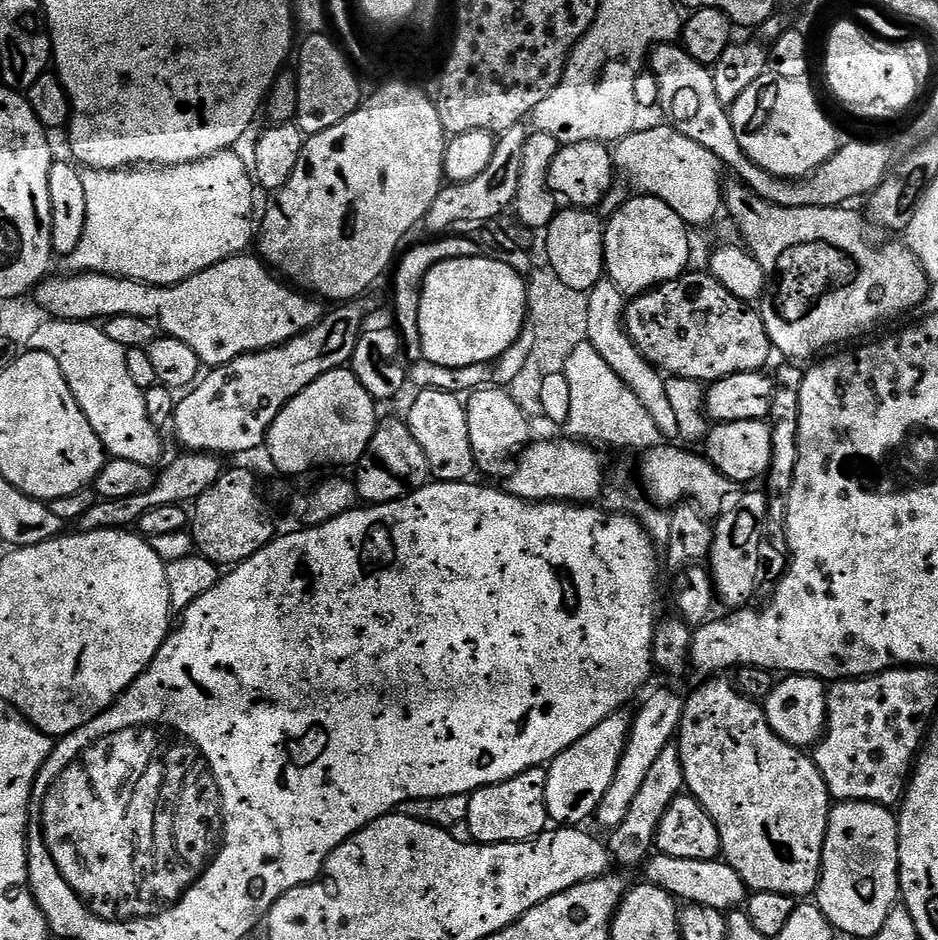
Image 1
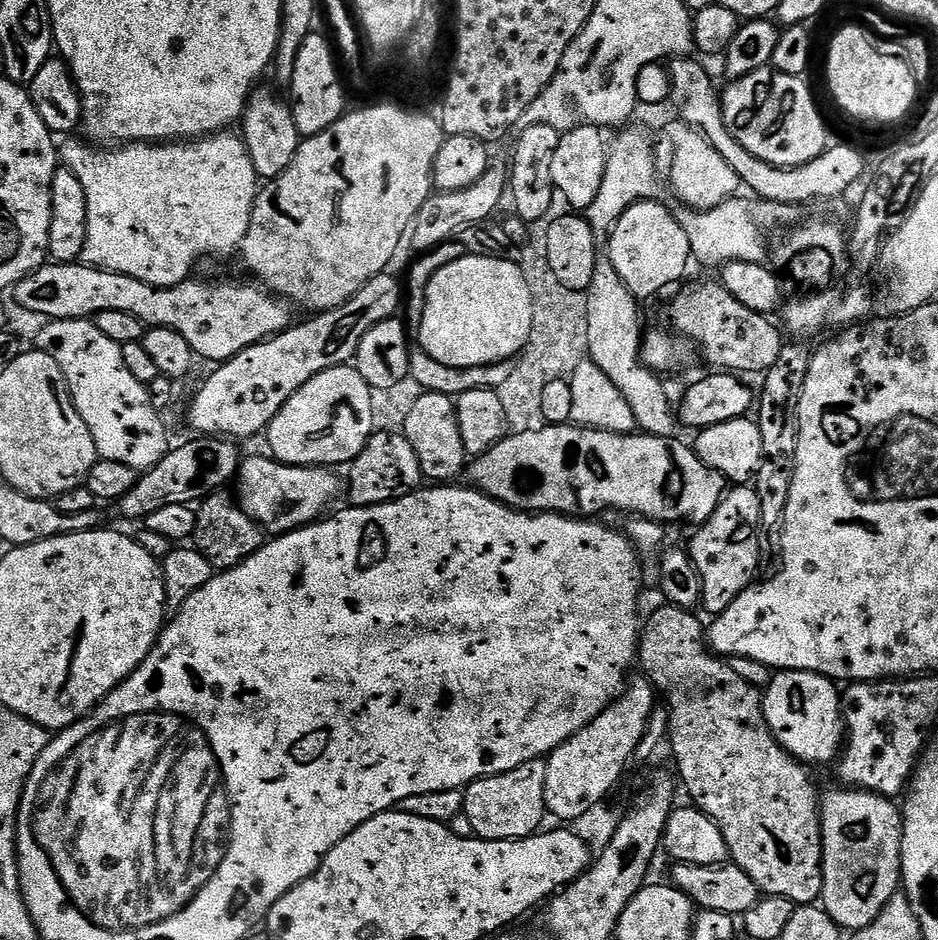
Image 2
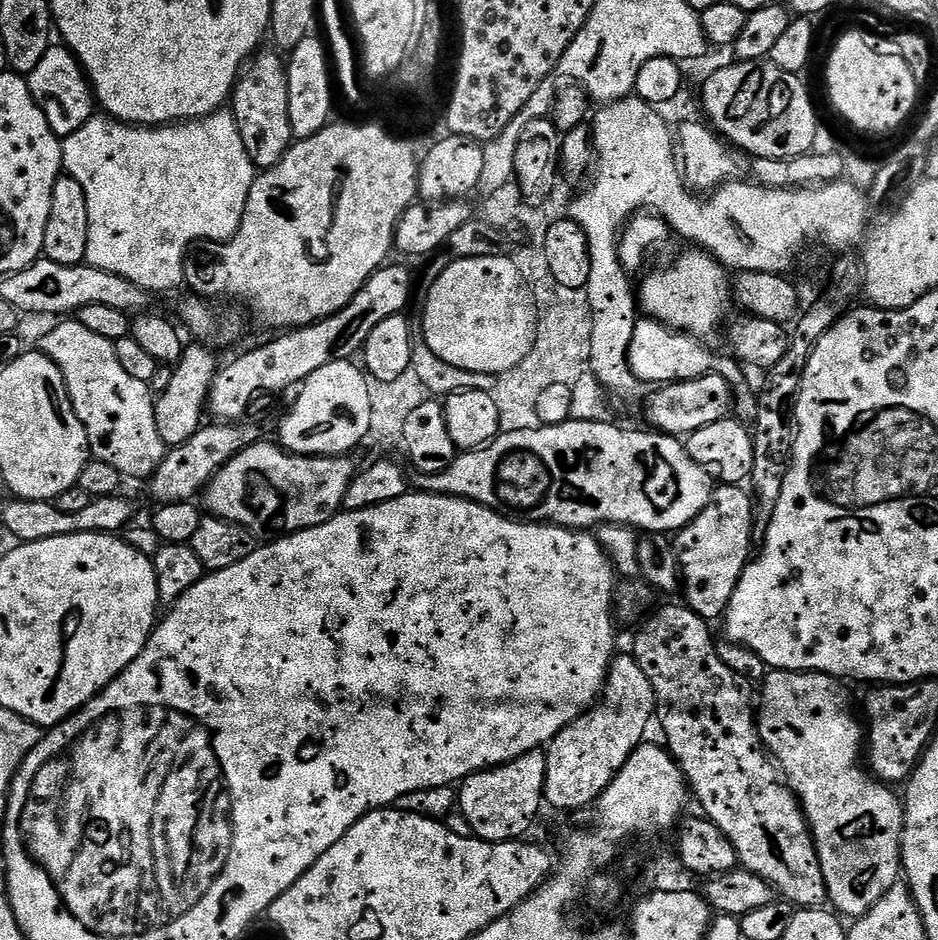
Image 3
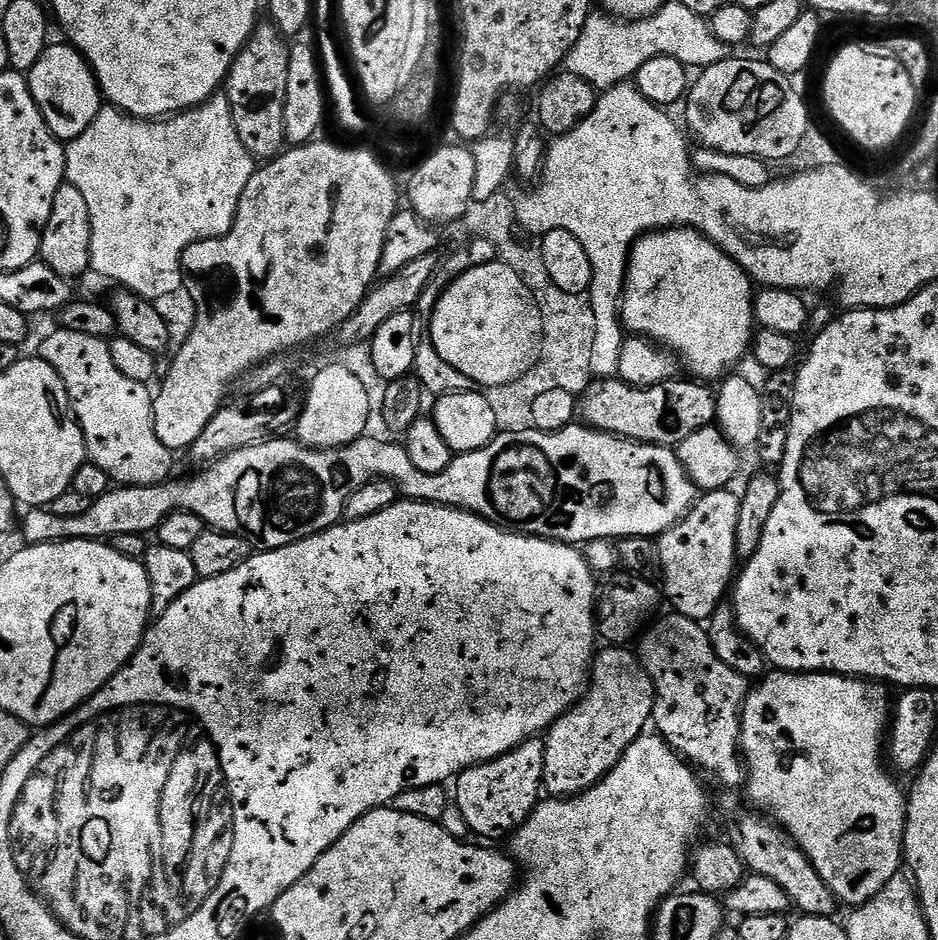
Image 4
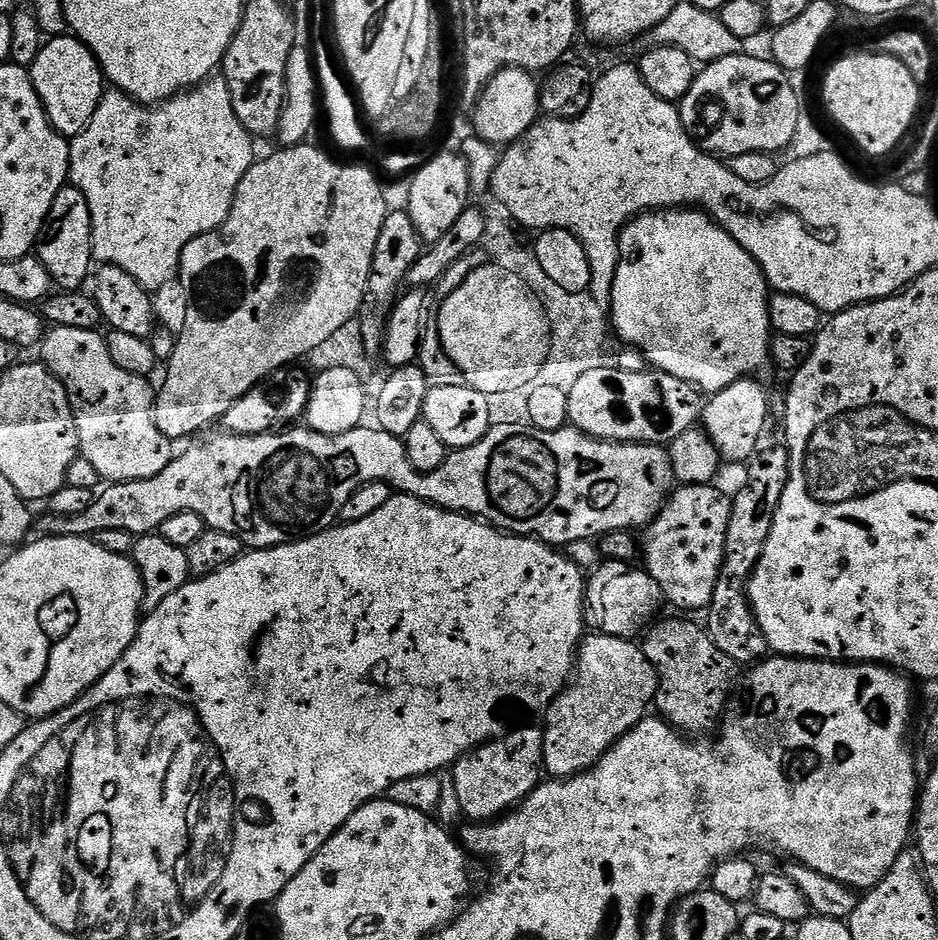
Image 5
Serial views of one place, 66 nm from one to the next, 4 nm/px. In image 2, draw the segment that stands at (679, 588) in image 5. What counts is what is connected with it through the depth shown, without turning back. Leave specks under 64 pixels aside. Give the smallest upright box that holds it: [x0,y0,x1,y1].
[686,486,762,614]

